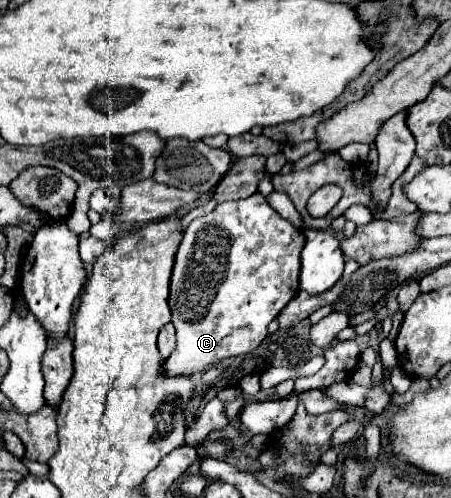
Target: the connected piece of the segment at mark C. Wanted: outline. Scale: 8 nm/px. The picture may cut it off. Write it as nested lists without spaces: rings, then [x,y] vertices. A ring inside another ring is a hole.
[[[257,191],[251,197],[223,201],[209,215],[195,219],[183,233],[171,275],[169,307],[177,329],[177,349],[165,363],[167,375],[193,375],[223,359],[253,353],[267,337],[267,325],[299,291],[299,255],[305,235],[269,207]]]

